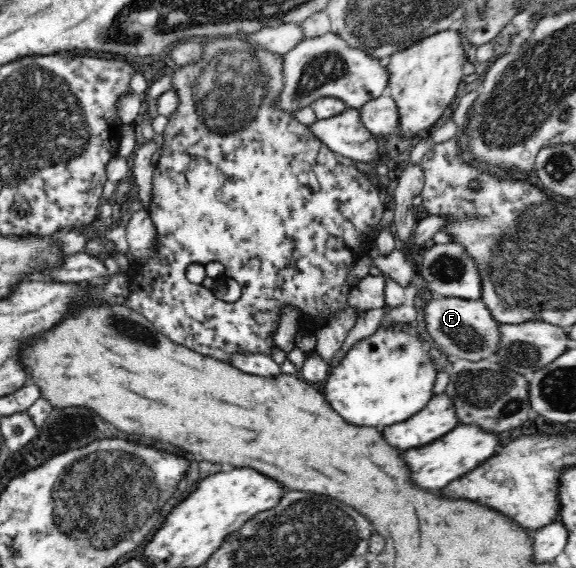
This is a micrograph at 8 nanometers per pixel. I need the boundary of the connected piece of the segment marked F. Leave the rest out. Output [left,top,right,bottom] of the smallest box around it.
[425,297,501,362]

